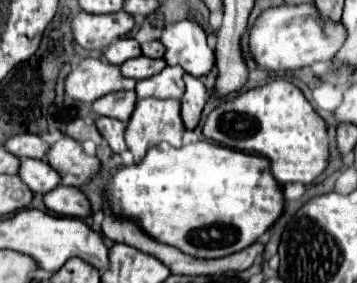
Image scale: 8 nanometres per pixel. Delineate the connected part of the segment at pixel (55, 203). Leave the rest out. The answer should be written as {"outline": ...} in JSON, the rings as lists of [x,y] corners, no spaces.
{"outline":[[[56,186],[54,190],[46,192],[42,196],[46,208],[60,216],[74,216],[74,218],[84,218],[90,214],[90,204],[86,196],[78,188],[70,186]]]}

